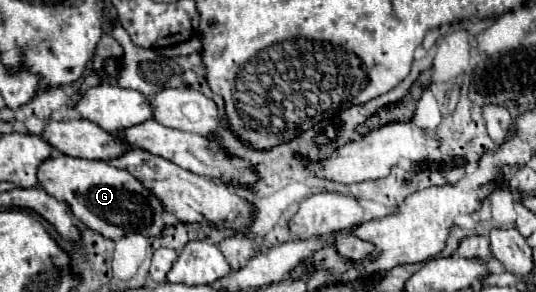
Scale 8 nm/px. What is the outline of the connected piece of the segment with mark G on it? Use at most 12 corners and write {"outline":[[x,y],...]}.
{"outline":[[55,154],[39,186],[115,242],[159,236],[159,200],[103,160]]}

